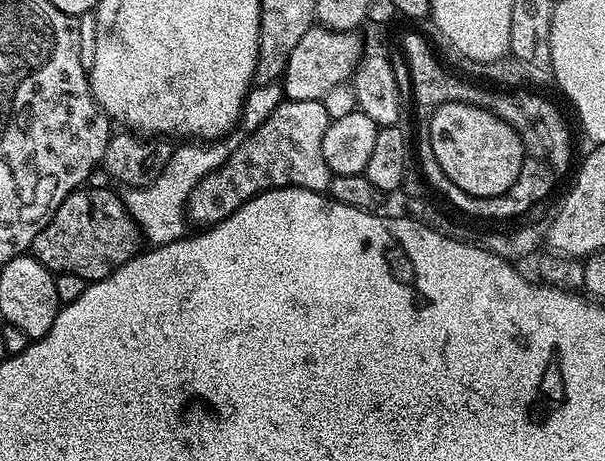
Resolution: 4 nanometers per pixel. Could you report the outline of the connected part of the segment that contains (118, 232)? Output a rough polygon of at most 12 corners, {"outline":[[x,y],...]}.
{"outline":[[79,188],[38,233],[52,272],[107,278],[144,239],[125,201]]}

